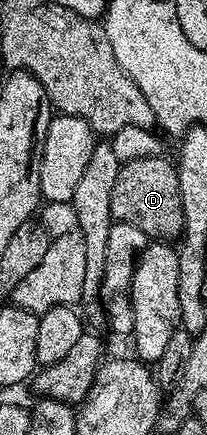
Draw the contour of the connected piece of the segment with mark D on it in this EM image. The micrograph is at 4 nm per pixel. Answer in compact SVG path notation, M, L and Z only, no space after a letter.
M159 155L155 158L124 161L119 170L119 178L115 178L115 186L111 186L111 214L114 221L119 224L139 226L139 230L143 230L146 238L156 238L161 242L169 242L180 237L183 230L183 202L179 202L177 166L172 159L165 159L164 155Z

